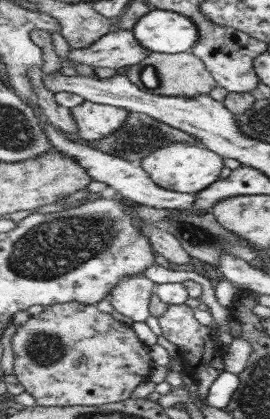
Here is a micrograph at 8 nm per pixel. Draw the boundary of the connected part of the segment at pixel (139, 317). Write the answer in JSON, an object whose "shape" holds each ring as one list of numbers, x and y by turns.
{"shape":[[137,272,119,280,108,299,117,312,133,322,144,322,152,315,150,303,155,298,155,289,155,281]]}

